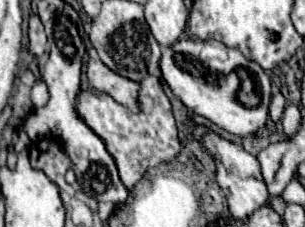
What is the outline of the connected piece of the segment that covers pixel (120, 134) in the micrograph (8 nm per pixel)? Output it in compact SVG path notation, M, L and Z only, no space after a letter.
M146 77L140 89L140 97L142 97L142 109L138 113L132 113L128 107L116 103L106 93L98 93L96 89L80 91L76 99L78 117L104 141L108 153L116 161L120 179L128 191L140 181L140 177L146 173L148 167L172 161L180 153L176 121L172 115L170 99L166 97L160 79Z

